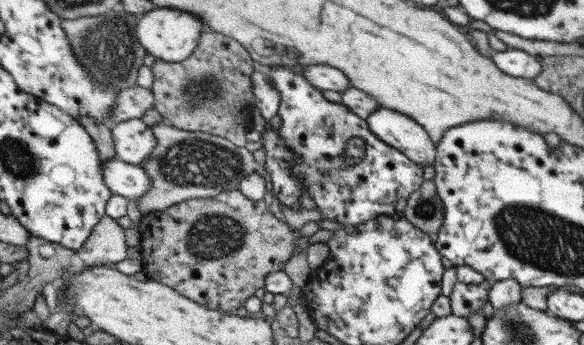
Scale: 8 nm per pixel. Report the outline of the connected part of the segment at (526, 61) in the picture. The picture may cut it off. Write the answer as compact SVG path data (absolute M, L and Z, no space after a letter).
M508 48L505 51L498 51L492 59L504 74L518 78L532 80L541 71L541 62L538 57L520 49Z

